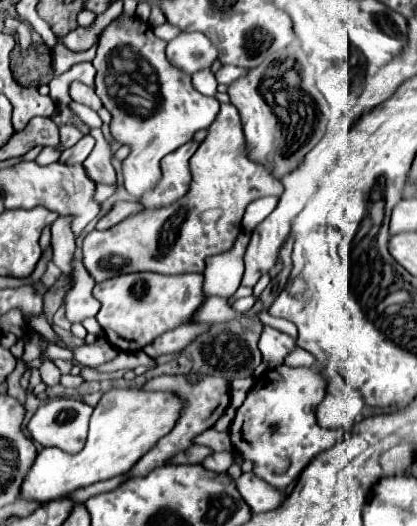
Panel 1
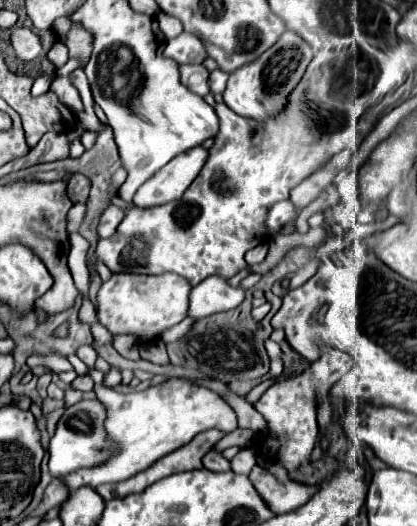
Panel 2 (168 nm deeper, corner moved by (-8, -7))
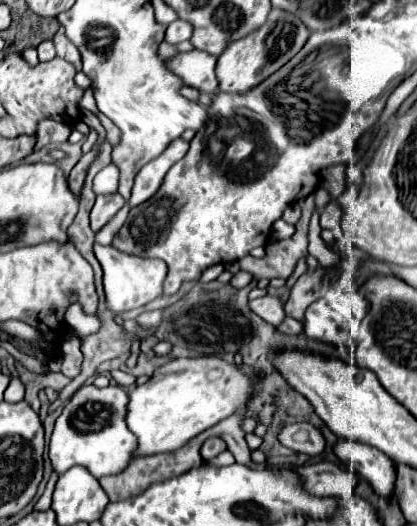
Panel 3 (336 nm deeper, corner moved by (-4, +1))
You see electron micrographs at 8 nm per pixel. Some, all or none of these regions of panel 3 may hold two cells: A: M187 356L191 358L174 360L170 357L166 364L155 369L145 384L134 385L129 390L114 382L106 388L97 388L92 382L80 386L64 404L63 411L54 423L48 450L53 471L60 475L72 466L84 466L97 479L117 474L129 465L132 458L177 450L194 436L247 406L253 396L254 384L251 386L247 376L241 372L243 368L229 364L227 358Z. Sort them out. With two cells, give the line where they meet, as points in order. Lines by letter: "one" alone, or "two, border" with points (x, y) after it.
A: two, border (127, 390), (124, 421), (136, 438), (136, 446), (131, 453), (133, 457)

